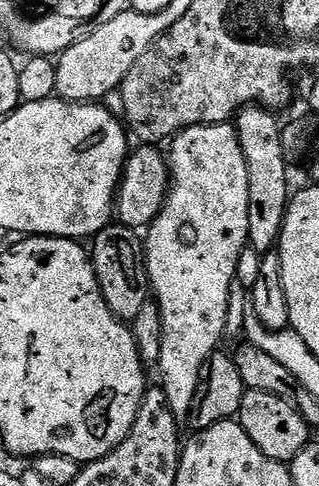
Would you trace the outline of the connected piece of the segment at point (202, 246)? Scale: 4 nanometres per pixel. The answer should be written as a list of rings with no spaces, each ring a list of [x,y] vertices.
[[[233,122],[228,123],[201,123],[199,127],[189,127],[179,131],[169,144],[168,150],[168,194],[162,211],[155,217],[144,235],[144,250],[146,252],[146,276],[150,279],[150,291],[160,309],[160,321],[162,322],[162,344],[160,345],[160,361],[156,368],[157,374],[162,374],[160,390],[164,397],[168,397],[168,409],[179,421],[190,418],[192,401],[196,397],[196,385],[200,385],[200,369],[204,361],[213,351],[219,350],[221,340],[226,334],[226,318],[228,317],[229,286],[237,273],[237,261],[240,260],[241,251],[248,247],[248,165],[244,159],[244,153],[240,149],[238,129]]]

